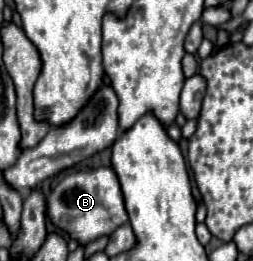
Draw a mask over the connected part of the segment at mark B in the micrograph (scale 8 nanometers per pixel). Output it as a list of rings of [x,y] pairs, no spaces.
[[[97,168],[91,172],[67,174],[47,196],[47,214],[57,230],[67,232],[79,244],[89,244],[91,240],[115,232],[115,228],[129,222],[119,178],[111,168]]]

